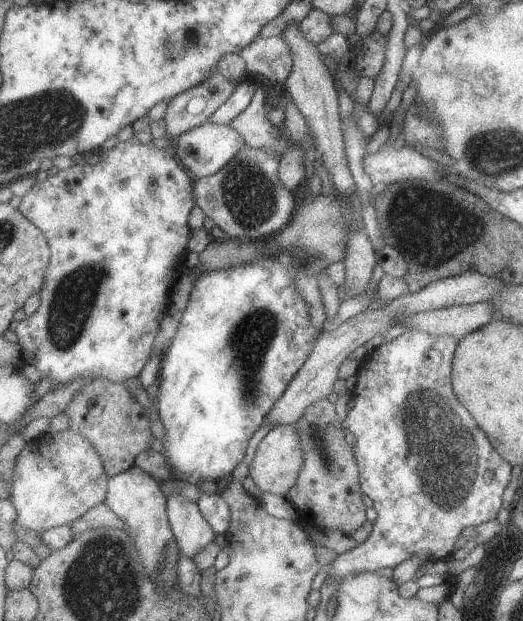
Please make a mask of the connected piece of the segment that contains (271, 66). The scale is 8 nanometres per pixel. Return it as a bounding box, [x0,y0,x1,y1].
[239,36,295,84]

